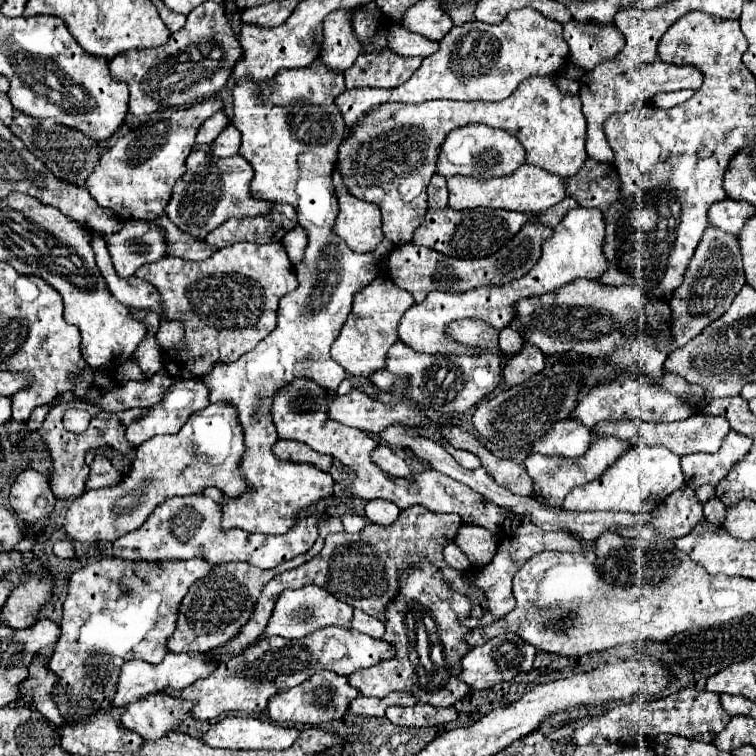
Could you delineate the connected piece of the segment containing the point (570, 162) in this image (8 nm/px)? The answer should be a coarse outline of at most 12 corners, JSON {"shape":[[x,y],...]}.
{"shape":[[549,76],[501,102],[369,110],[339,144],[351,196],[409,244],[441,142],[487,124],[569,178],[587,122]]}

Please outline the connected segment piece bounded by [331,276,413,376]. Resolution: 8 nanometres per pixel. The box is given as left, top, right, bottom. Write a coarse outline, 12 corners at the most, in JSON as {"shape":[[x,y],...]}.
{"shape":[[387,276],[355,294],[331,358],[383,370],[413,296]]}

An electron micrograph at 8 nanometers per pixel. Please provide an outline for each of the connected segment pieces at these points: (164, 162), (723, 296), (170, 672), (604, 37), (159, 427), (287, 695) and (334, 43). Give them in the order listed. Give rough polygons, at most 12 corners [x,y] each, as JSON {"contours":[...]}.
{"contours":[[[209,98],[133,130],[87,178],[97,204],[153,220],[185,174]],[[707,224],[673,292],[677,348],[745,284],[737,236]],[[167,652],[161,664],[129,660],[113,706],[209,676],[205,654]],[[563,24],[569,56],[585,72],[623,48],[613,24]],[[199,378],[175,380],[149,414],[127,428],[137,448],[157,434],[177,434],[209,406]],[[329,670],[269,700],[275,722],[339,720],[359,690]],[[351,10],[325,18],[321,60],[347,70],[361,54]]]}

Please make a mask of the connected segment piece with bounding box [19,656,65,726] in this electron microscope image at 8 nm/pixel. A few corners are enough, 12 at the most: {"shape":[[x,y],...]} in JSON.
{"shape":[[37,656],[19,686],[19,702],[49,722],[65,720],[53,702],[57,678]]}

